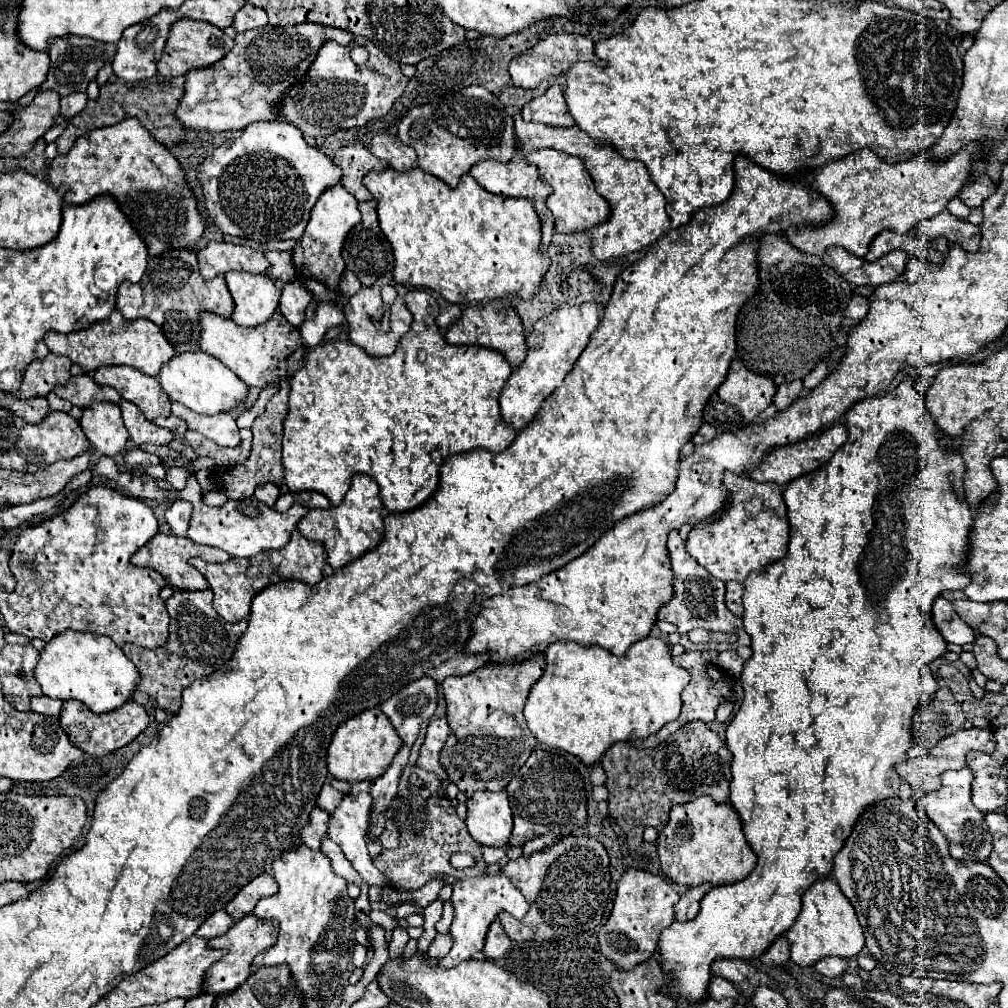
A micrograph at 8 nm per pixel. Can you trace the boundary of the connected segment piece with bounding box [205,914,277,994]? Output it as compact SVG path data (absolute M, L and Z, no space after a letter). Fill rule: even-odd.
M247 914L245 918L235 922L223 936L217 936L217 938L209 940L209 946L225 950L227 954L219 962L215 962L209 968L209 972L205 974L205 992L209 992L209 994L227 994L227 992L233 992L237 986L241 986L245 982L245 978L249 978L249 974L251 974L253 958L259 952L273 946L275 938L277 938L277 928L271 922L265 922L265 920L257 918L255 914Z

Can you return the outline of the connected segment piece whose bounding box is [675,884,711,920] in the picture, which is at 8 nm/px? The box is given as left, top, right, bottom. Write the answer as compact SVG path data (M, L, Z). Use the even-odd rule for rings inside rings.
M701 884L697 888L689 888L679 902L675 904L675 920L693 920L699 912L701 898L711 890L711 884Z

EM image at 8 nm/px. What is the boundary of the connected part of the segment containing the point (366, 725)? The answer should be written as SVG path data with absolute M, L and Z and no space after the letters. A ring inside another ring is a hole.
M379 708L365 710L357 714L355 718L349 718L335 732L331 746L327 750L327 768L337 780L345 780L345 782L369 780L371 782L389 768L393 756L401 750L401 746L403 746L401 738L397 730L393 728L393 724L389 722L389 718Z

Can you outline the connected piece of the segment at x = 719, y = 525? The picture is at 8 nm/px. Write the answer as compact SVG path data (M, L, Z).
M725 472L725 486L731 492L731 502L723 514L713 522L697 524L687 538L687 552L711 576L721 582L743 582L749 572L777 562L787 554L789 520L781 486L773 482L755 482Z

